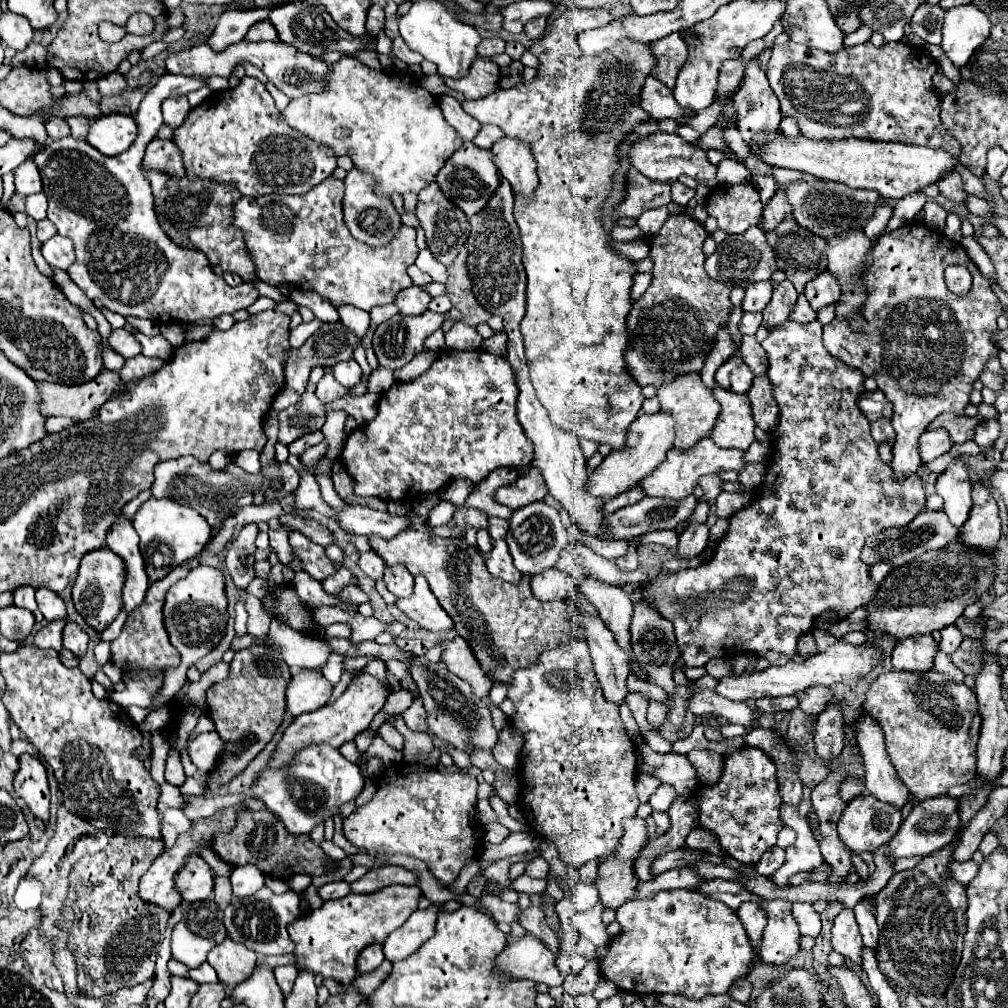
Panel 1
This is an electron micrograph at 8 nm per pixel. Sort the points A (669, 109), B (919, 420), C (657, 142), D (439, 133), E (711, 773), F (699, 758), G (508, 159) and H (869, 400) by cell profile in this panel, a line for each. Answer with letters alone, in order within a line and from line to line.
A
B
C
D
E F
G
H

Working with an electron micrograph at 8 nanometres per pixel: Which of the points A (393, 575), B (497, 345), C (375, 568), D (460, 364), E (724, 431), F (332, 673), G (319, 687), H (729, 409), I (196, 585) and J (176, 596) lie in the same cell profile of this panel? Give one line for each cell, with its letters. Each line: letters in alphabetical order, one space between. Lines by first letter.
A
B
C
D
E H
F
G
I J

